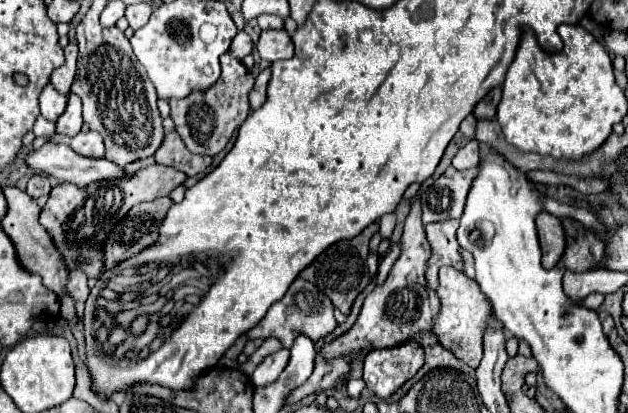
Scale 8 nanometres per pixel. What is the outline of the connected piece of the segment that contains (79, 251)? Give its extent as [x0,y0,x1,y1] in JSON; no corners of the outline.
[40,165,186,279]

